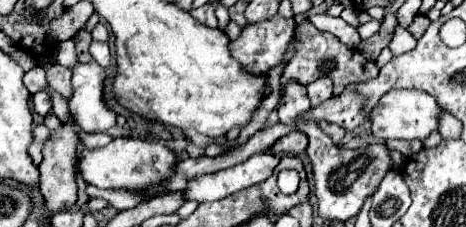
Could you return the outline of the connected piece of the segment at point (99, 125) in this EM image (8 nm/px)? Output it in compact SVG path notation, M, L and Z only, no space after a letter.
M95 62L75 64L73 72L73 98L69 100L71 114L85 132L107 132L115 126L115 114L103 102L105 70Z

